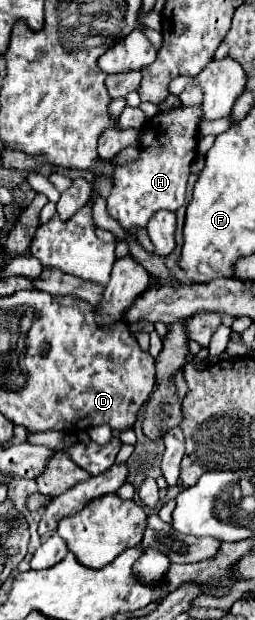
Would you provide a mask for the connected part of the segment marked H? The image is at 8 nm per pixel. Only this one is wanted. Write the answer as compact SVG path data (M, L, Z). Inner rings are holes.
M179 107L155 115L153 121L149 119L141 131L139 159L129 163L127 167L115 169L115 183L107 199L107 211L129 233L133 233L135 227L145 227L147 221L159 209L177 211L185 203L189 165L197 155L199 117L201 117L199 107ZM153 135L157 139L155 153L153 153Z

